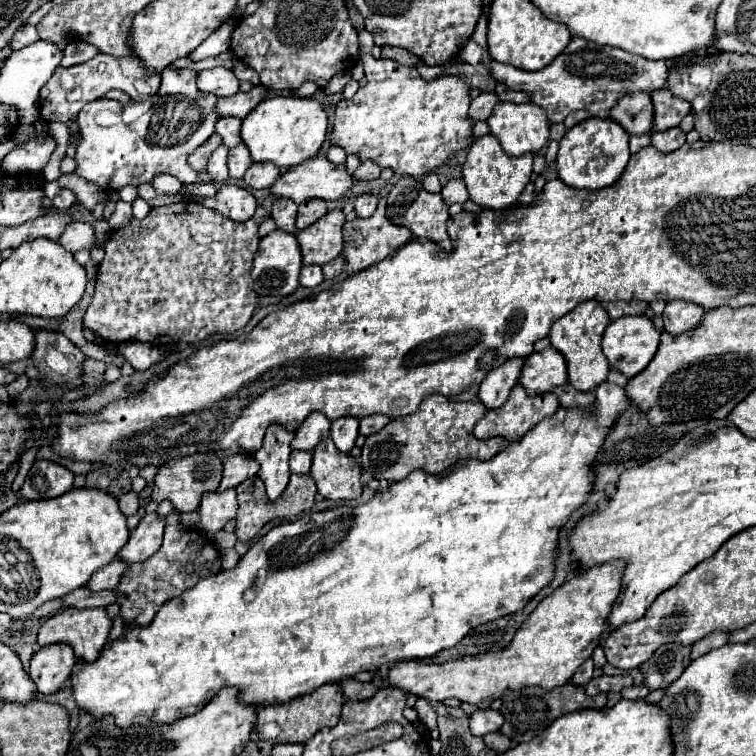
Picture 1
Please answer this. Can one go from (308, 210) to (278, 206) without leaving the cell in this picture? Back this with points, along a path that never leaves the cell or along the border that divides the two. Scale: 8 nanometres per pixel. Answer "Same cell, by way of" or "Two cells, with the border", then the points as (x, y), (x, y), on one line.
Two cells, with the border (298, 204), (298, 213), (296, 218), (296, 228), (298, 230)

